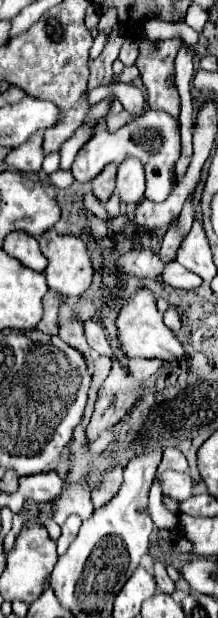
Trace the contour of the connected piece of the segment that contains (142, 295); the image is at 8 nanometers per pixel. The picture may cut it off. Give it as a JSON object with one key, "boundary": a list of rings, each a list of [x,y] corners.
{"boundary":[[[138,290],[128,304],[124,304],[118,320],[116,320],[116,326],[118,326],[118,338],[120,338],[120,344],[126,352],[126,356],[140,356],[140,358],[160,358],[160,360],[166,360],[166,362],[180,362],[180,360],[186,360],[188,354],[182,346],[182,342],[178,340],[178,336],[164,326],[162,322],[162,314],[158,312],[156,304],[154,304],[154,294],[150,290]]]}

